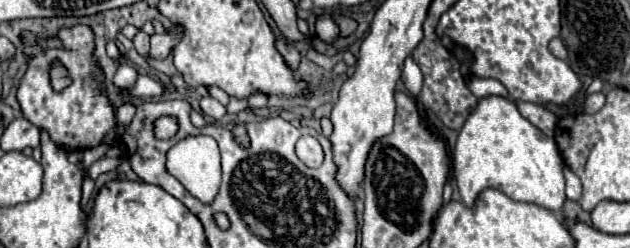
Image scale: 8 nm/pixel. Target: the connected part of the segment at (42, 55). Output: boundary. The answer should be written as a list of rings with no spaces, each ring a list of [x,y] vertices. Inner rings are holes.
[[[73,25],[69,29],[59,31],[59,39],[63,43],[61,49],[43,49],[31,31],[21,33],[23,39],[23,53],[29,59],[27,71],[19,83],[17,89],[17,101],[21,105],[23,117],[33,123],[39,129],[45,129],[49,137],[65,151],[85,151],[91,147],[101,145],[101,139],[109,129],[117,129],[115,113],[111,107],[111,101],[105,93],[103,87],[103,69],[97,63],[95,57],[95,33],[89,25]],[[59,59],[69,75],[71,75],[71,85],[63,89],[61,93],[55,93],[51,89],[47,69],[49,65]]]

